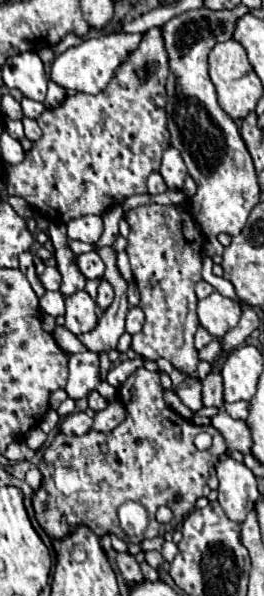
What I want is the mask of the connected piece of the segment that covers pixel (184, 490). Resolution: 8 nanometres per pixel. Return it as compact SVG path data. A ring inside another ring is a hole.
M139 367L133 375L127 377L127 381L117 389L117 399L119 403L123 403L123 407L127 409L127 417L121 425L117 425L113 431L109 433L97 433L97 431L89 431L87 435L75 437L75 457L79 457L81 461L81 469L77 469L83 475L83 483L77 491L73 491L71 495L63 495L53 479L53 473L47 469L47 461L43 459L39 463L39 469L43 473L43 483L41 487L33 493L33 509L35 509L35 517L39 521L39 525L43 527L43 531L51 537L51 539L63 539L65 535L69 535L71 531L75 531L77 527L85 525L89 527L97 537L103 535L117 535L127 543L141 543L143 539L153 539L157 535L161 535L161 531L167 531L171 527L177 527L183 517L187 513L193 511L195 501L199 497L207 497L211 489L207 487L207 479L209 479L209 471L215 465L215 461L219 459L221 453L227 451L227 443L223 441L223 435L215 429L215 427L203 427L203 425L195 425L187 419L183 419L179 413L175 413L163 399L163 387L161 387L161 371L147 371L145 367ZM207 431L209 435L213 435L213 447L207 451L197 451L197 447L193 445L193 439L197 433ZM89 469L95 469L95 473L89 473ZM181 495L183 499L177 503L173 497ZM123 501L139 501L147 511L149 511L149 527L145 529L143 537L127 537L119 525L117 519L117 509L119 505L123 505ZM167 505L173 511L173 521L169 525L163 525L155 519L155 513L159 507Z

